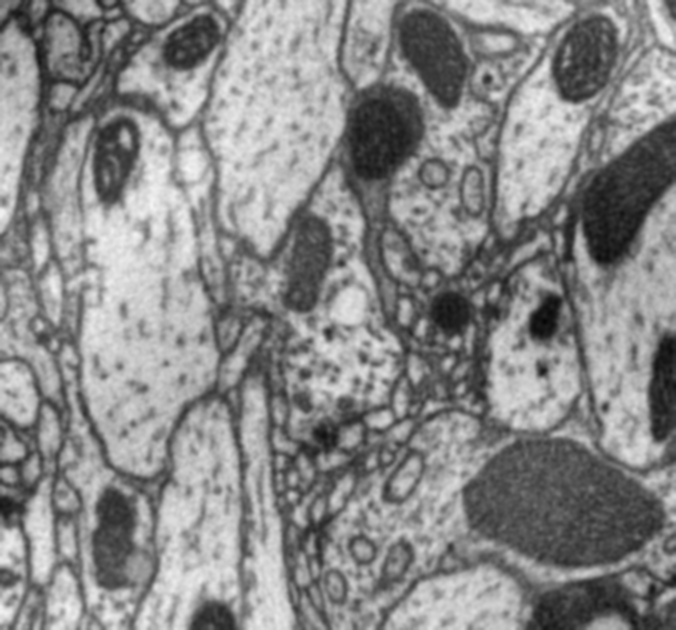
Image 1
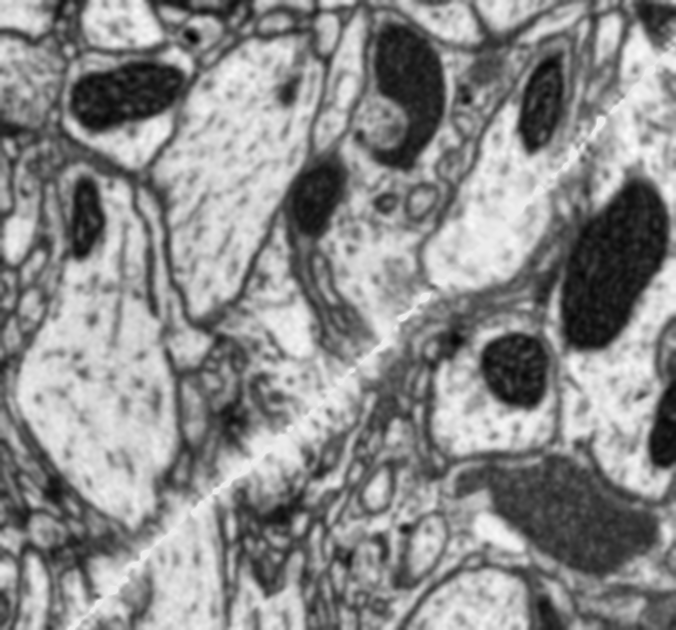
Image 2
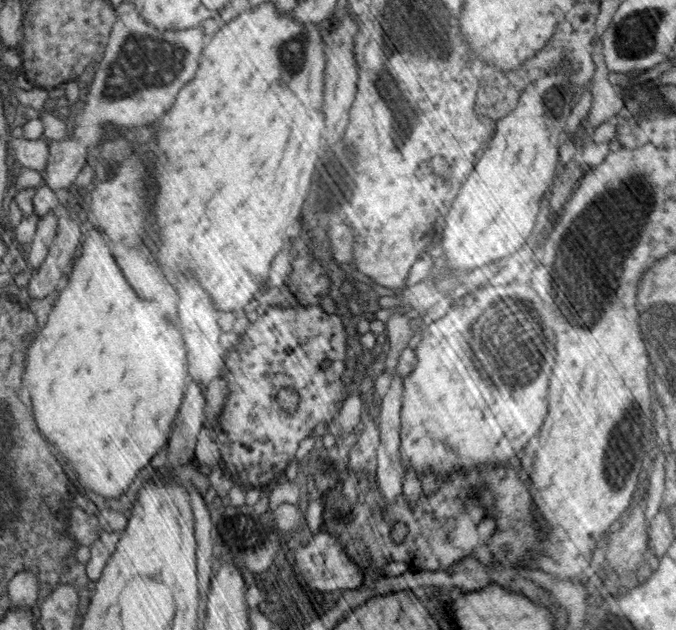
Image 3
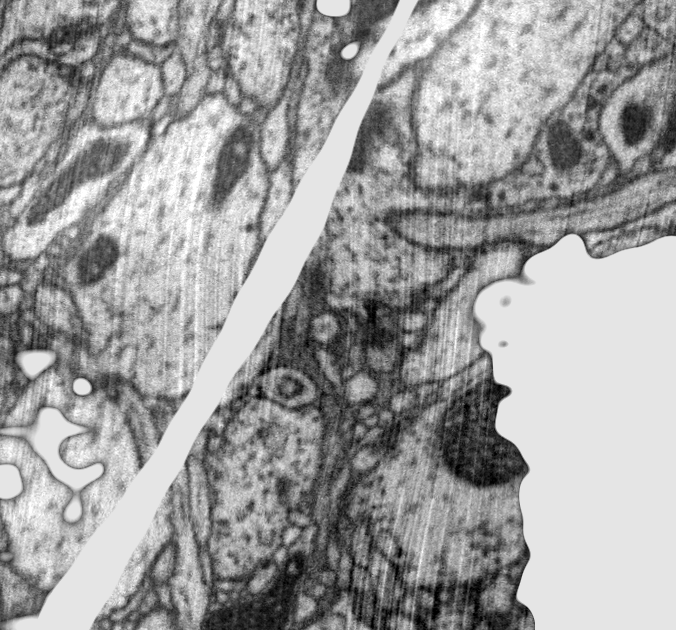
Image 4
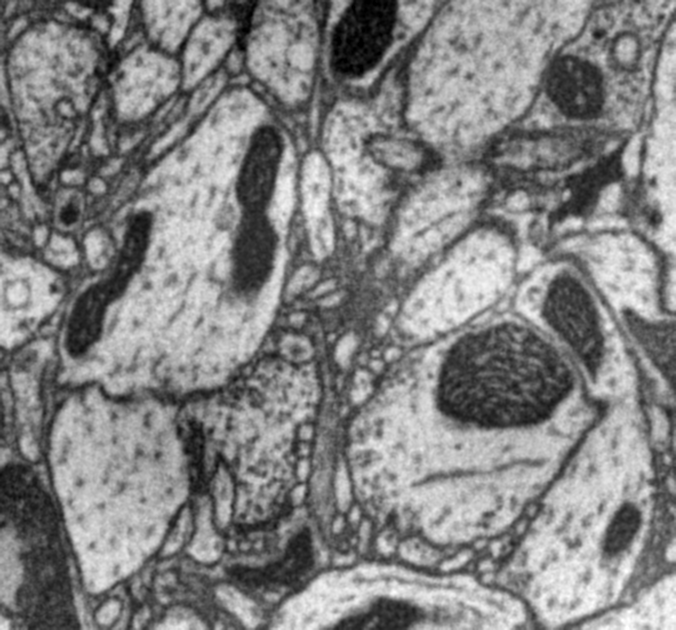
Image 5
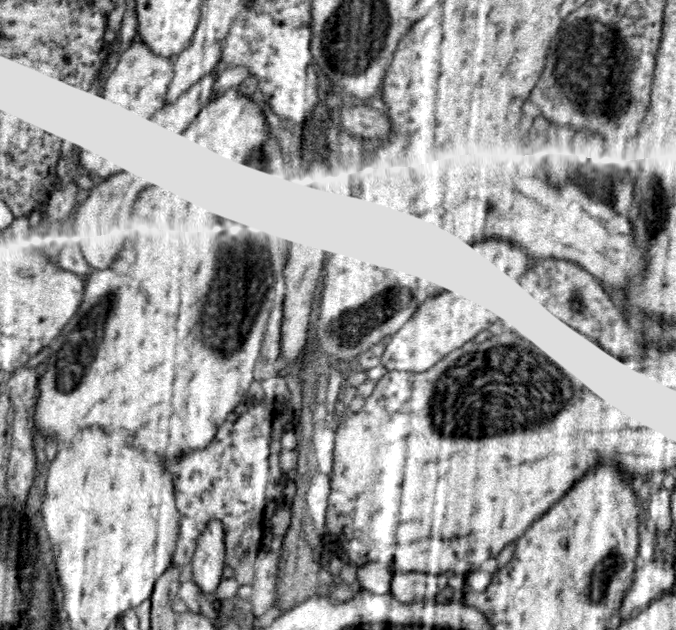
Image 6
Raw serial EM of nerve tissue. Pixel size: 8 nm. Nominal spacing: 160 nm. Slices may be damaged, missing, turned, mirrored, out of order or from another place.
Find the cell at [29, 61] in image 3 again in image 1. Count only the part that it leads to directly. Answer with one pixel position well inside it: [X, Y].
[69, 51]

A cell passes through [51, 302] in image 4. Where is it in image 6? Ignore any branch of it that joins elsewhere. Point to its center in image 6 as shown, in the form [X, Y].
[101, 224]

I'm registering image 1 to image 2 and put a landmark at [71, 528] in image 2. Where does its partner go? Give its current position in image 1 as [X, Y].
[85, 503]

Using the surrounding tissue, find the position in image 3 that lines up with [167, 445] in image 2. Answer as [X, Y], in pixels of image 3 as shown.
[170, 398]

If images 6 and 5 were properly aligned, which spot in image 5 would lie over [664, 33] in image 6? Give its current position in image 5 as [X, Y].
[659, 58]

